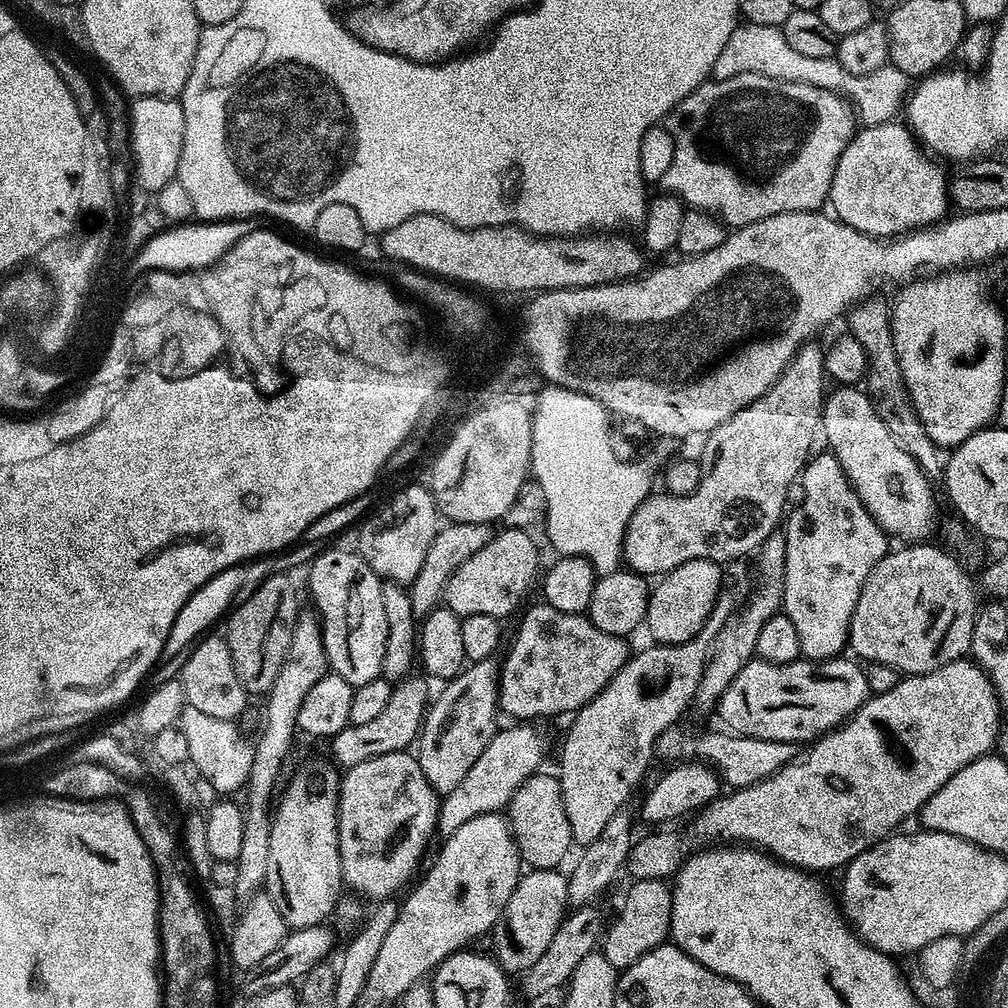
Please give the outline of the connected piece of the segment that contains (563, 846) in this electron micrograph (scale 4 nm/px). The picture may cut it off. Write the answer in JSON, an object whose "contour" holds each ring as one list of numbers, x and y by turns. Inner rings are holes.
{"contour":[[537,774,526,778,512,795,506,807,506,819,520,851,520,859,529,869,546,868,556,870,574,848,570,834,570,822,566,819,566,806,562,798,560,781,555,775]]}

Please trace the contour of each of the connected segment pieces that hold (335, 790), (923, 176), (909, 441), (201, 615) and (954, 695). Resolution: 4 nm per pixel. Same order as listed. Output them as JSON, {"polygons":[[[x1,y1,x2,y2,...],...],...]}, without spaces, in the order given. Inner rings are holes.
{"polygons":[[[308,760,288,780,284,793,274,804,268,829,270,830,270,866,266,866,264,888,266,894,278,906,278,914,288,923,289,929,309,928,322,924,341,903,340,843,338,834,338,802,340,801,340,777,335,763,324,760]],[[907,123,861,127,838,158,828,191,831,211,854,230,881,238,939,224,950,212,950,176,931,158]],[[868,297,847,313,847,331,855,340,862,342,862,350,866,350,868,355,866,391,876,406,876,413,880,415,882,422,886,422,886,430,890,430,890,434,894,434,894,438,900,443,902,450,906,450,906,454,910,454,910,458,914,458,914,462,918,462,918,466,928,475,929,480,936,482,943,477,946,452,945,449,939,448,934,442,934,438,930,438,930,434,926,434,926,426,922,426,922,422,914,410,912,397,909,396,904,385,898,354,894,346,890,306,888,302,885,303,878,297]],[[300,542,291,547,291,550,255,561,249,561,230,567,225,571,219,572,208,583,204,583,198,591,183,604,182,610,175,616,171,624,170,634,164,643,161,652,163,659,168,659,177,654,188,644,192,644,199,639,219,617,220,619,229,611,235,601,234,596,242,589,247,589,250,585,259,583,265,576,283,575,293,571,296,566,305,567,311,563,319,553,320,546,314,542]],[[961,658,950,662,946,666,942,666,933,672,922,672,919,676,905,675,896,683,894,690,889,692,878,692,869,695,868,700,862,705,850,719,845,720,843,725,832,729,825,736,819,736,816,740,811,741,799,753,797,759,792,763,782,766,774,774,770,774,762,782,758,782,754,786,746,786,729,791,727,794,721,794,716,799,711,800,704,808,695,813,692,825,689,826,688,832,664,832,668,830,652,830,649,836,644,836,633,843,632,848,628,851,628,863,626,872,632,880,662,880,667,881,669,878,675,877,676,869,684,863,686,857,693,851,696,846,720,846,725,842,735,842,740,846,751,846,761,849,773,856,775,860,781,860,783,864,789,864,795,868,803,868,806,872,813,874,824,874,827,868,843,869,858,854,862,854,868,848,873,848,875,844,879,844,881,840,893,835,897,831,896,828,903,822,907,816,915,817,923,808,927,800,937,792,942,785,950,778,954,778,954,774,958,774,958,770,962,770,962,766,966,766,970,762,974,762,980,756,987,756,997,747,1000,738,1000,725,1002,717,1000,714,1000,703,996,697,994,686,990,682,988,675,982,671,979,664,971,658]]]}

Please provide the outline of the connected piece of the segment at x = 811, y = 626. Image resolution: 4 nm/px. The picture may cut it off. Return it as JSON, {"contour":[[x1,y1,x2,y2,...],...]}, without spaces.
{"contour":[[817,451,815,455,809,459,804,465,802,473,802,484,804,480,804,497,800,500,800,505,796,509,793,507,787,513,786,523,783,525,782,531,784,541,786,542,786,566,784,567,784,602,782,605,783,615,790,618,790,622,794,622,794,630,798,634,798,646,800,647,800,655,805,660,831,660,832,657,841,655,845,649,849,647,848,627,854,618,854,606,858,606,858,598,862,594,862,586,866,582,866,578,870,578,870,574,874,570,874,566,878,566,878,562,882,557,887,556,890,551,890,537,888,533,881,530,876,519,868,513,866,506,858,498,858,494,852,489,852,483,846,478,846,474,836,455,831,451]]}

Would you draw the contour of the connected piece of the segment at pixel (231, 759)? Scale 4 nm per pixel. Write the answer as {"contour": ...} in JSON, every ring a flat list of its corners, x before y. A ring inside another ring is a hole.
{"contour":[[185,706,180,711,178,726,190,746,188,758,199,779,210,782,210,786,214,786,218,794,234,794,232,792,247,783,256,750,253,741,247,740,236,729,237,725,233,721,210,718,210,714,202,714,202,710]]}

